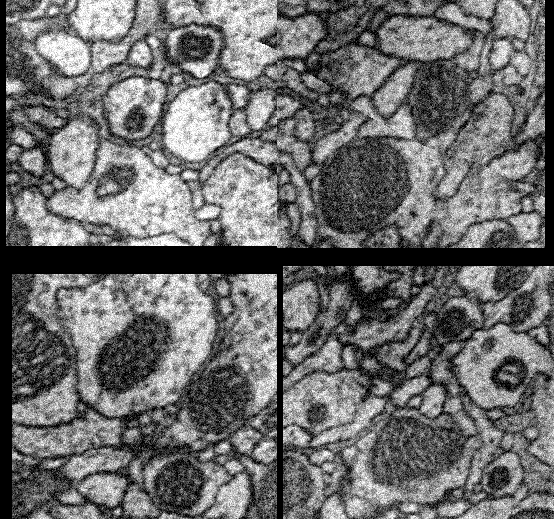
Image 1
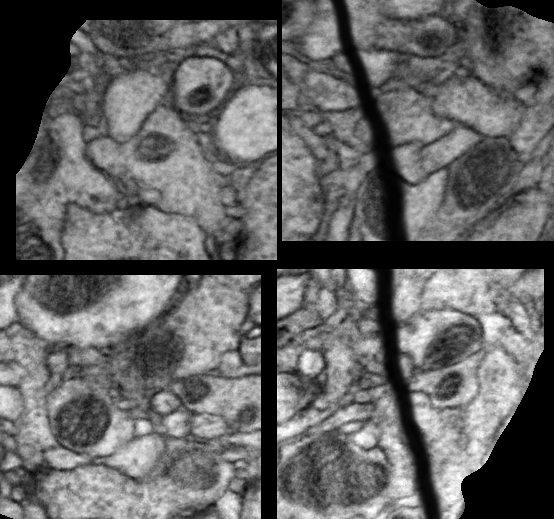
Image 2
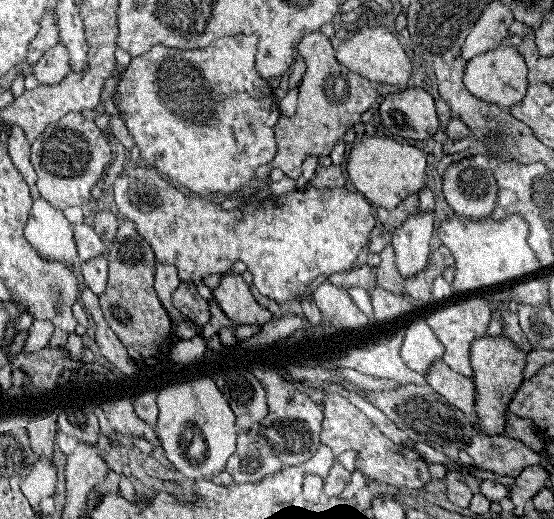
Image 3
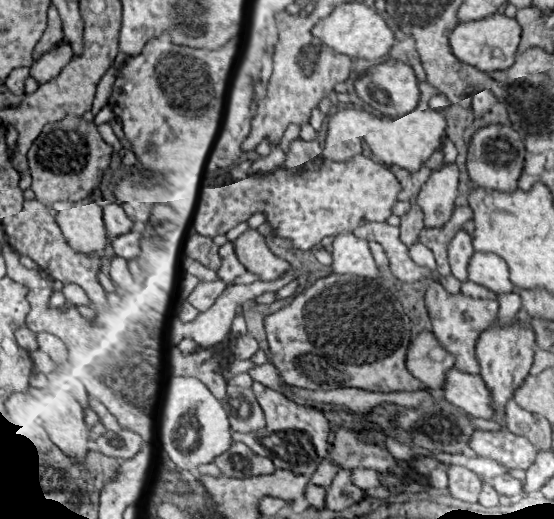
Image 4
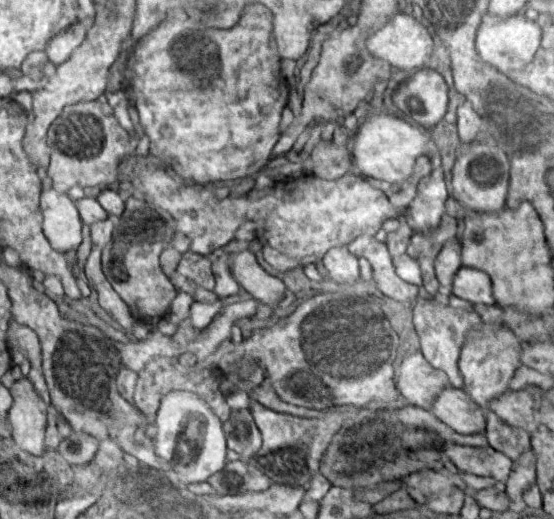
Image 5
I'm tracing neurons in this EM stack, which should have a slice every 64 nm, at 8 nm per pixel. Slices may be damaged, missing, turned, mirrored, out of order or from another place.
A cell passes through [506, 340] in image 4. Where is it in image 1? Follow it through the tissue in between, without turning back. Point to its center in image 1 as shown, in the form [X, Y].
[426, 39]

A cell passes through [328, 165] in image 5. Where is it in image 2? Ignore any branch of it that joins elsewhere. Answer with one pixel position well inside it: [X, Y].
[242, 176]

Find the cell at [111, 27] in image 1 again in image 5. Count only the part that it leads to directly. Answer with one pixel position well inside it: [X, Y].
[508, 43]

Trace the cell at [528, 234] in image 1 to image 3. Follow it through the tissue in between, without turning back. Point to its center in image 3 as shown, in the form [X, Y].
[321, 464]

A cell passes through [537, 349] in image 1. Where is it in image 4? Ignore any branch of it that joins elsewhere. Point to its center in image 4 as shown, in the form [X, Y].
[183, 399]

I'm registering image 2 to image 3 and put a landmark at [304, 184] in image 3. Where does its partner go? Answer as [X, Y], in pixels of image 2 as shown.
[235, 207]

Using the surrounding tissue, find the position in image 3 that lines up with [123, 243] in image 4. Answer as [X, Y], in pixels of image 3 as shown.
[90, 264]

